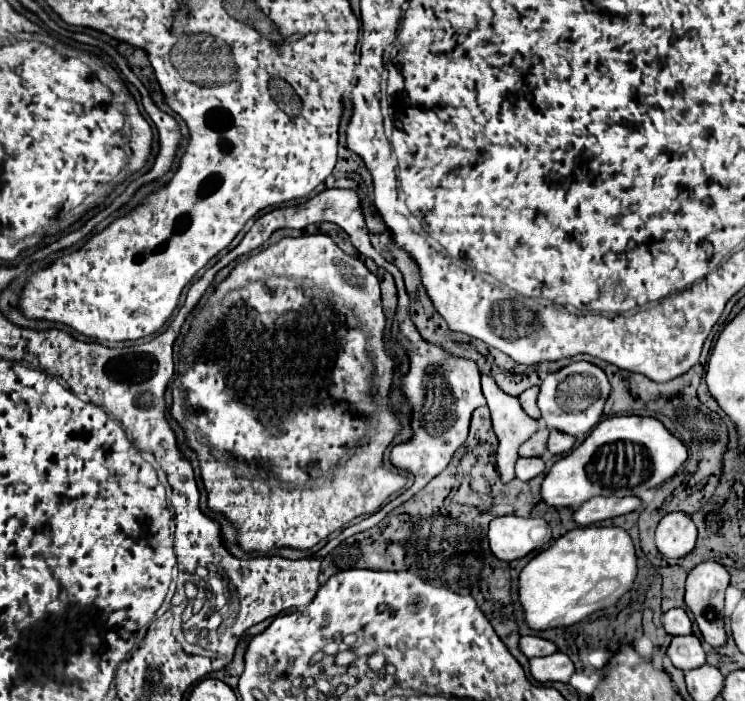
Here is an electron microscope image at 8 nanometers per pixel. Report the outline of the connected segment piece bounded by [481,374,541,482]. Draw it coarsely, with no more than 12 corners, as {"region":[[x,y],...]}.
{"region":[[481,374],[483,394],[499,438],[497,466],[503,482],[515,478],[517,452],[539,420],[519,396],[503,394]]}

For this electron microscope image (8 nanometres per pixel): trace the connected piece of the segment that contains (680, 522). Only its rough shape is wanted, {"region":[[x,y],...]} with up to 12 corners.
{"region":[[671,512],[655,530],[657,550],[687,556],[697,542],[691,514]]}

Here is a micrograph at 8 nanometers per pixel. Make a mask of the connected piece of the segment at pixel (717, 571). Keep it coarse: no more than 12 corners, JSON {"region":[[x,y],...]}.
{"region":[[723,564],[687,576],[685,604],[713,648],[727,642]]}

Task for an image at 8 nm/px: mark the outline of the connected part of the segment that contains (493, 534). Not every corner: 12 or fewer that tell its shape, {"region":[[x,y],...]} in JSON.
{"region":[[501,516],[489,524],[489,546],[511,562],[543,548],[543,518]]}

